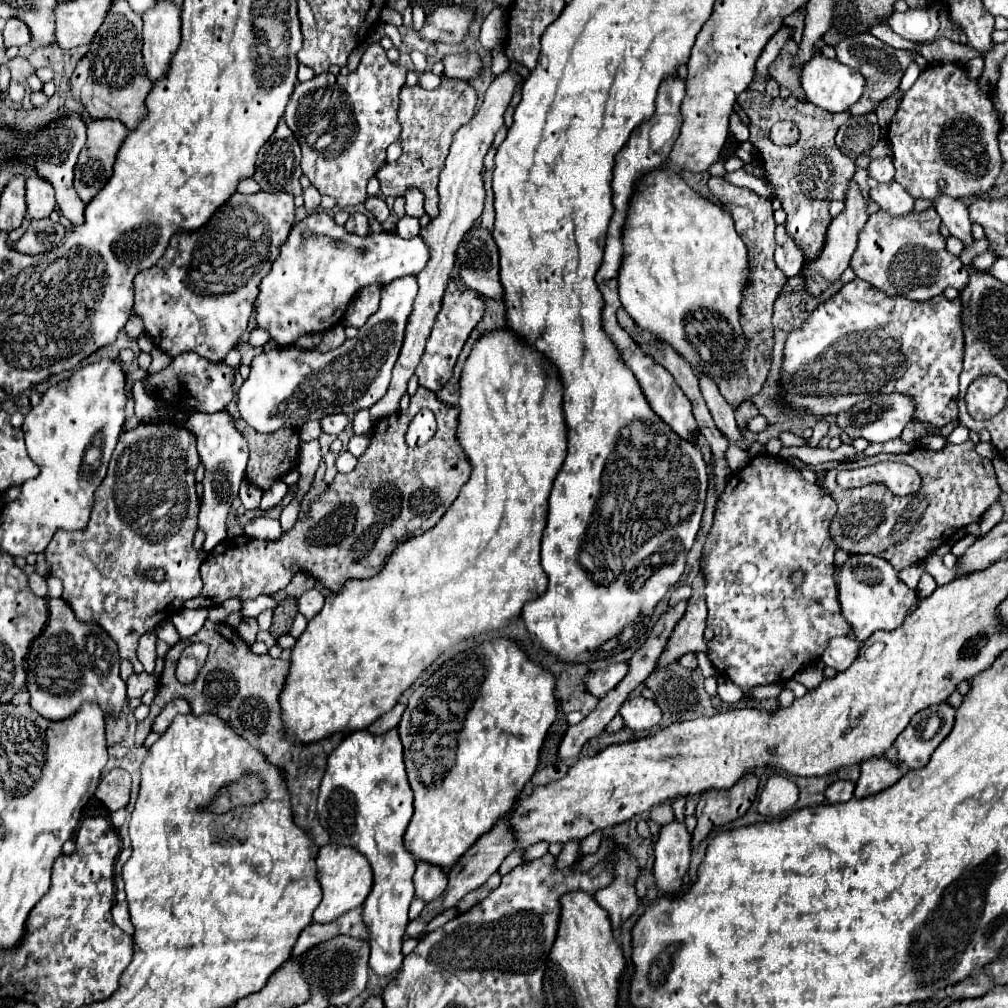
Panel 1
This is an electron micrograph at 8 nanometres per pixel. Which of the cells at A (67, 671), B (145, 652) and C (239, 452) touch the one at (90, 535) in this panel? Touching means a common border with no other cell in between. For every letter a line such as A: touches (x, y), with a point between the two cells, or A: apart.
A: touches (93, 623)
B: touches (137, 647)
C: touches (195, 438)

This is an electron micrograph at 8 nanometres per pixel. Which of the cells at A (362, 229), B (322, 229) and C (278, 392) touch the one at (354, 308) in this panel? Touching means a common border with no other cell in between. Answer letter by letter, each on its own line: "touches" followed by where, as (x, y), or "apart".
A: apart
B: touches (356, 294)
C: touches (376, 310)

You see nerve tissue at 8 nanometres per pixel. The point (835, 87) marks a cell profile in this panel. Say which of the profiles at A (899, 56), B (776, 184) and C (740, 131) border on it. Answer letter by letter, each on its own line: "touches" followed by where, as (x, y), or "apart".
A: touches (860, 73)
B: touches (825, 109)
C: apart

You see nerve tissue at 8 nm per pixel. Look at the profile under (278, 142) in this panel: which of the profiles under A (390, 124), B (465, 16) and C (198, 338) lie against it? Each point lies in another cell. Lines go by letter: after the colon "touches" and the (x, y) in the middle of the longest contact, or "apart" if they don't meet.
A: touches (296, 141)
B: apart
C: touches (277, 191)

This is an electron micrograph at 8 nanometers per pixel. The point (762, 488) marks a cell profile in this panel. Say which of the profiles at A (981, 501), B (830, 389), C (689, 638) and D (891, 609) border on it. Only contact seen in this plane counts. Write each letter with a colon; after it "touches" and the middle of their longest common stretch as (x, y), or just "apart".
A: touches (831, 519)
B: apart
C: touches (705, 596)
D: touches (840, 608)

